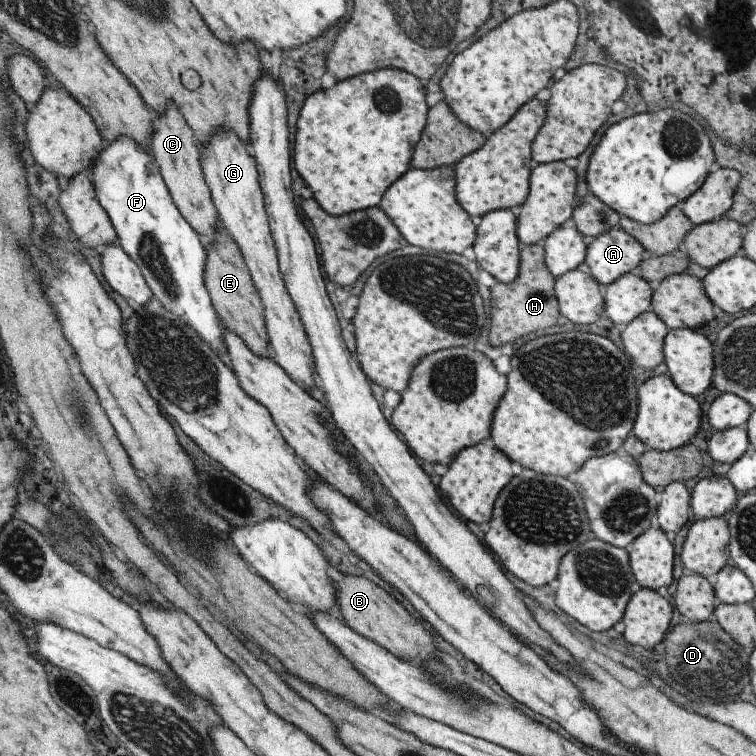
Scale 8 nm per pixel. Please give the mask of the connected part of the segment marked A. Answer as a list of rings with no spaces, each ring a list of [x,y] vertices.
[[[614,227],[587,244],[586,266],[598,284],[610,284],[626,273],[636,272],[646,250],[628,232]]]

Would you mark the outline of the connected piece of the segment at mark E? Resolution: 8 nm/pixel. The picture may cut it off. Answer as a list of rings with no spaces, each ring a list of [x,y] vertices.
[[[219,221],[216,224],[216,240],[209,247],[205,243],[208,262],[204,270],[204,282],[210,294],[214,310],[216,310],[221,322],[226,329],[236,332],[242,342],[250,348],[252,354],[260,358],[272,358],[270,340],[266,332],[264,322],[264,306],[254,284],[244,257],[238,245],[230,238],[223,224]]]

